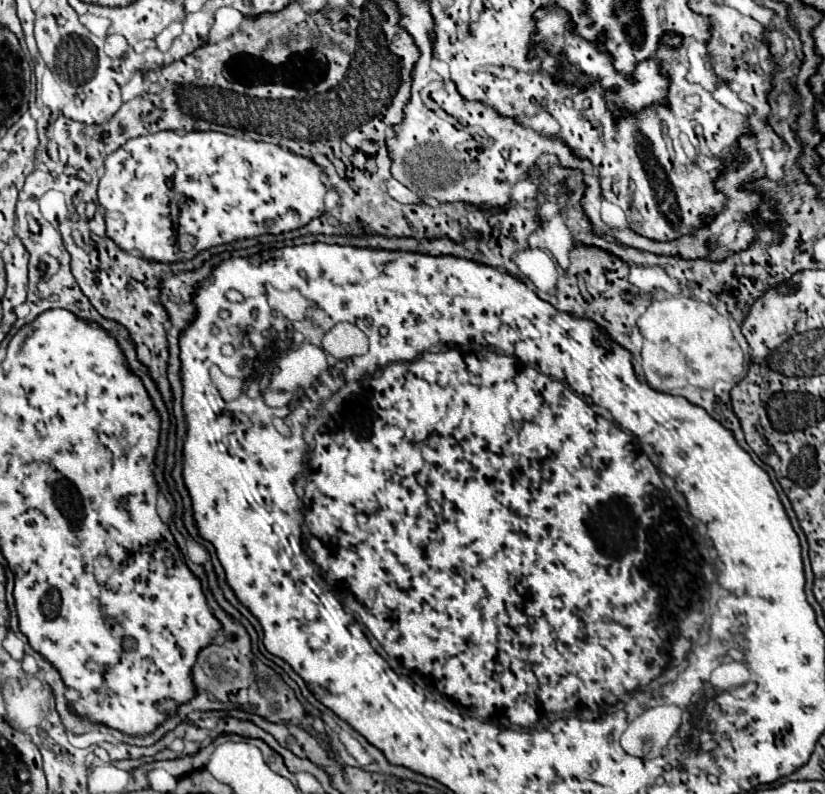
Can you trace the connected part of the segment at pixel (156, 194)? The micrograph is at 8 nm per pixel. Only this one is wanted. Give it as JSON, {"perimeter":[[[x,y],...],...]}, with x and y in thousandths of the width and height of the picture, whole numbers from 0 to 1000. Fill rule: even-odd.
{"perimeter":[[[196,164],[189,169],[179,169],[179,171],[167,171],[155,176],[150,184],[145,184],[143,189],[138,189],[133,196],[128,196],[126,202],[126,219],[121,222],[121,232],[119,232],[119,254],[121,259],[128,264],[128,297],[136,300],[145,315],[160,317],[167,315],[172,320],[172,325],[182,327],[182,330],[223,330],[223,327],[233,327],[240,317],[252,315],[257,310],[267,310],[267,307],[279,307],[284,302],[296,302],[296,300],[310,300],[318,295],[342,295],[342,292],[352,292],[352,290],[361,290],[366,285],[371,285],[378,275],[385,275],[385,270],[393,270],[393,244],[400,239],[393,227],[395,217],[390,209],[385,209],[383,204],[378,204],[371,196],[361,196],[352,189],[342,189],[339,184],[325,181],[325,179],[308,179],[308,176],[291,176],[269,166],[225,166],[225,169],[213,169],[208,164]],[[221,297],[235,297],[238,300],[238,310],[233,315],[221,315],[218,312],[218,300]]]}

